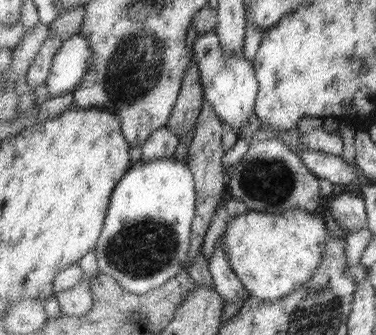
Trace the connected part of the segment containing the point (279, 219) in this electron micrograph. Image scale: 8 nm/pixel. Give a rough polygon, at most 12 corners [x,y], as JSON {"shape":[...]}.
{"shape":[[248,209],[220,238],[249,295],[294,293],[324,261],[323,209]]}

